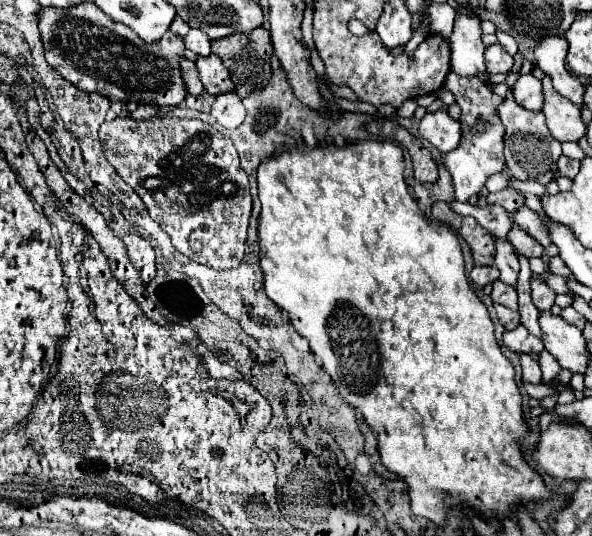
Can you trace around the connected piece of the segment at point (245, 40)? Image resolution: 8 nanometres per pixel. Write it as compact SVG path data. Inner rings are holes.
M257 28L251 34L245 36L227 36L225 40L215 40L211 44L211 52L217 54L221 58L221 62L229 68L233 84L235 84L235 92L245 98L249 92L261 90L265 88L265 84L269 84L271 78L271 34L265 28Z

